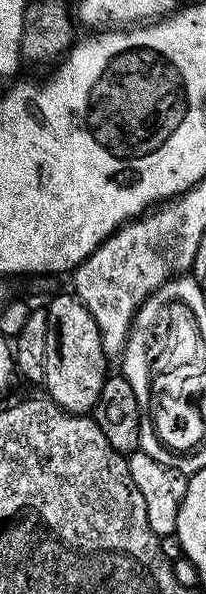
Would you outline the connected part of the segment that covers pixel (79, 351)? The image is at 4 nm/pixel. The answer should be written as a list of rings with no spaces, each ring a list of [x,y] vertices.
[[[58,292],[50,296],[44,306],[47,315],[47,363],[45,364],[44,392],[48,400],[54,401],[60,409],[68,413],[88,414],[103,391],[107,376],[105,361],[107,354],[103,351],[103,339],[95,323],[95,315],[75,292]]]

